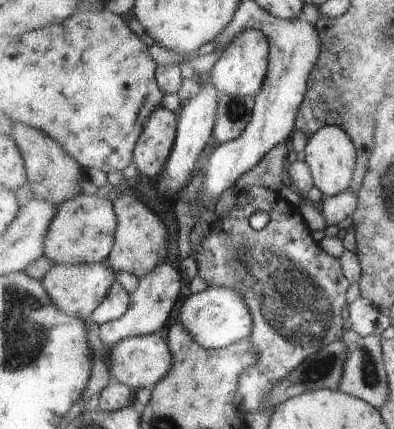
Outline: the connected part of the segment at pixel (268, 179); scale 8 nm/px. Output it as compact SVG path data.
M290 142L282 143L263 158L263 161L237 181L239 191L249 189L253 185L263 186L279 192L284 184L288 184L288 159L292 147Z

